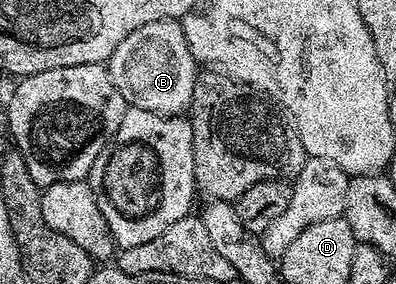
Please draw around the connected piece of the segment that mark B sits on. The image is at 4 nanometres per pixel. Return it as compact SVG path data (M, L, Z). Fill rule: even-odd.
M178 20L151 21L151 25L139 25L111 53L108 61L109 76L123 93L129 107L138 107L160 115L184 116L193 99L197 84L199 64L187 45L185 28Z

